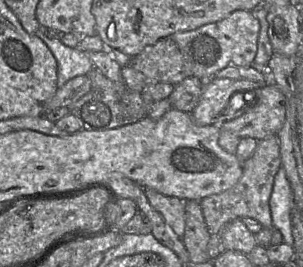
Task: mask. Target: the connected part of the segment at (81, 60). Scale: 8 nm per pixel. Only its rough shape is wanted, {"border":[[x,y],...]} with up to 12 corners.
{"border":[[41,39],[57,61],[57,86],[95,67],[88,53]]}

